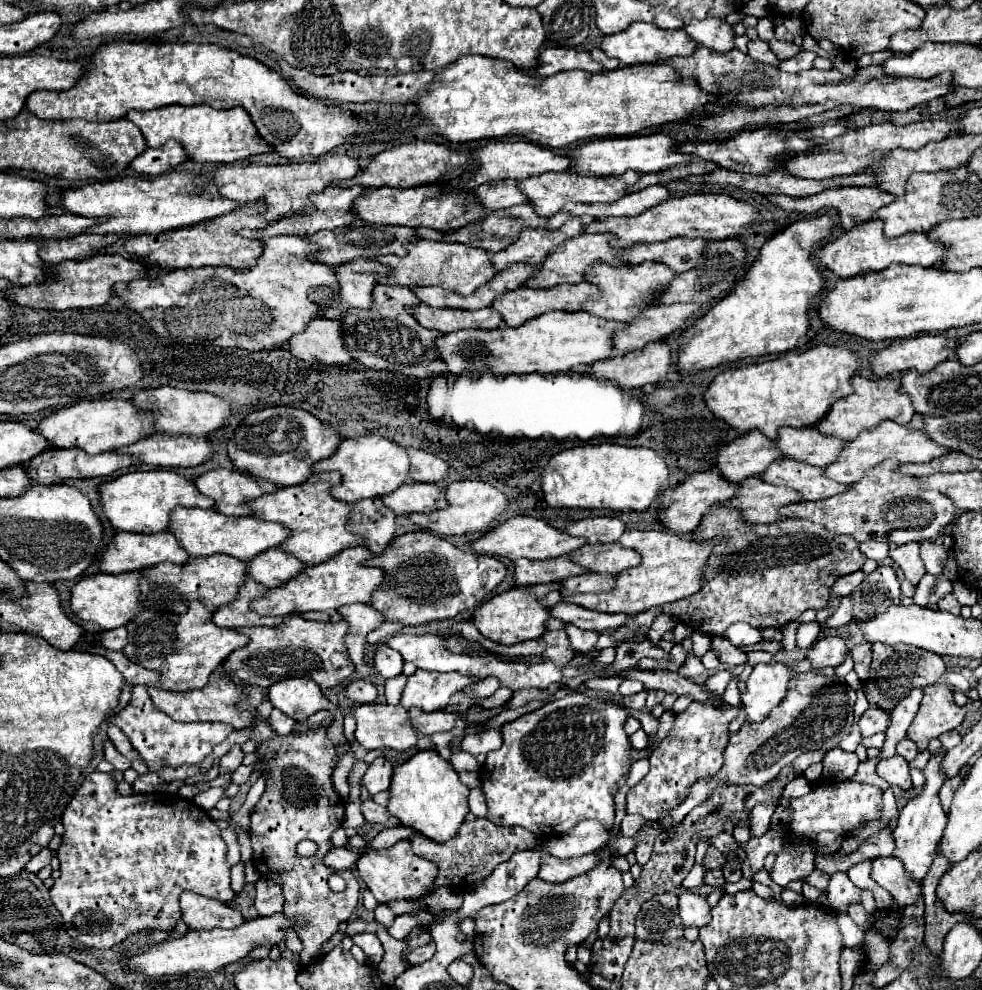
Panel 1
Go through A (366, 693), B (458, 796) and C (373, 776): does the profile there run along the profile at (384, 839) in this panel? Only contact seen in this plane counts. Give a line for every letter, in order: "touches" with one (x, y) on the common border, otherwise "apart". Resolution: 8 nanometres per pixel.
A: apart
B: touches (408, 826)
C: apart

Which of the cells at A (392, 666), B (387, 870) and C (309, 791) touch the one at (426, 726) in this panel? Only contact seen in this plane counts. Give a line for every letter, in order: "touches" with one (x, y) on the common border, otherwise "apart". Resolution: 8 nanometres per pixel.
A: apart
B: apart
C: apart

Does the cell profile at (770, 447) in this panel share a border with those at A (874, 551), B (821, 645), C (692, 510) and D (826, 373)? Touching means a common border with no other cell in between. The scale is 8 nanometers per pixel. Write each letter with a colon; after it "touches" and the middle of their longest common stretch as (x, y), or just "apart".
A: apart
B: apart
C: touches (725, 476)
D: touches (761, 432)

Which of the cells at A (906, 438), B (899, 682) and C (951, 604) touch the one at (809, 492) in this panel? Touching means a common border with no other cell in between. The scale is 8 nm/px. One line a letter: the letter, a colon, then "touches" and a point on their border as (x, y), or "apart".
A: touches (833, 479)
B: apart
C: apart

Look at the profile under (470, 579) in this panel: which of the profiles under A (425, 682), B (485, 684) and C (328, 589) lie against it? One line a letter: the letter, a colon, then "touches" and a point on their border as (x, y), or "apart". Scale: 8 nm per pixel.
A: apart
B: apart
C: touches (384, 576)

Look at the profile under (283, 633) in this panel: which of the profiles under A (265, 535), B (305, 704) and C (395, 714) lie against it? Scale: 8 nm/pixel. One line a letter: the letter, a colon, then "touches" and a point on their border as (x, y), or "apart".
A: apart
B: touches (300, 677)
C: apart

